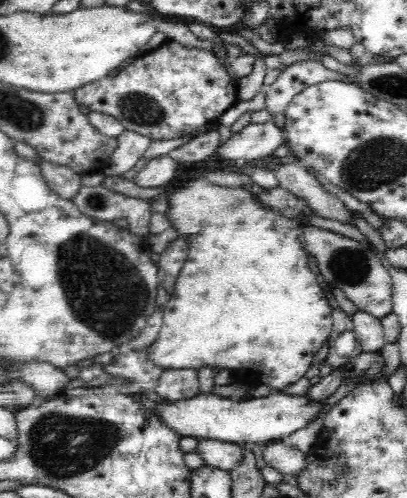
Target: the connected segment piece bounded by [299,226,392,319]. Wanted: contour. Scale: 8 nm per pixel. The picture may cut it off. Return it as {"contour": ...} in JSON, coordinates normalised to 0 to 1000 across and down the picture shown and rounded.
{"contour":[[[767,454],[740,458],[735,484],[754,510],[776,516],[799,568],[821,572],[848,596],[872,606],[880,624],[897,624],[929,641],[961,631],[961,556],[951,544],[953,534],[934,524],[919,502],[855,474]]]}

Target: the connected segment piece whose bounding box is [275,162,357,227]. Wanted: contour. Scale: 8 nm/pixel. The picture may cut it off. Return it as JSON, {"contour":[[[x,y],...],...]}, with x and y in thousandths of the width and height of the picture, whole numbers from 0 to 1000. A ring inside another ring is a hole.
{"contour":[[[732,325],[678,335],[676,353],[688,376],[752,404],[752,416],[767,430],[877,456],[867,438],[870,426],[826,392],[803,384],[796,371]]]}

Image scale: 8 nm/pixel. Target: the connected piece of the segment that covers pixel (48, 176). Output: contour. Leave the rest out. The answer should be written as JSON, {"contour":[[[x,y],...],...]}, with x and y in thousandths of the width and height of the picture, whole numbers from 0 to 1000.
{"contour":[[[103,321],[93,329],[108,357],[125,378],[147,398],[172,402],[199,376],[199,355],[187,343],[162,335],[135,331]]]}

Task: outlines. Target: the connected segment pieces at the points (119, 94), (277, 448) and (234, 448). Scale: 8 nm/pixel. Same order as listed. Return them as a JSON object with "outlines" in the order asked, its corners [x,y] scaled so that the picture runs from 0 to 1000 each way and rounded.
{"outlines":[[[[423,80],[344,108],[290,151],[260,153],[182,181],[192,213],[290,239],[310,263],[329,263],[371,281],[413,281],[472,269],[501,249],[536,245],[541,233],[582,203],[580,159],[536,129],[536,112],[514,100],[447,92]]],[[[698,884],[673,886],[649,900],[649,924],[705,960],[730,956],[752,940],[754,910]]],[[[526,882],[494,884],[482,906],[506,934],[553,946],[568,946],[582,938],[600,916],[595,894]]]]}

